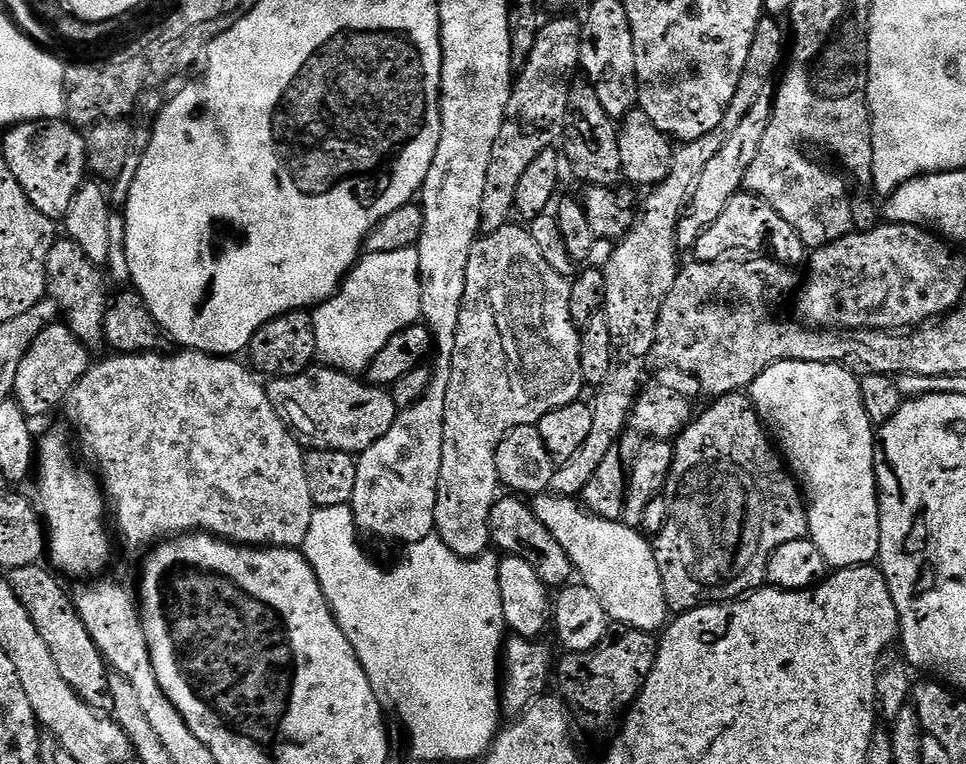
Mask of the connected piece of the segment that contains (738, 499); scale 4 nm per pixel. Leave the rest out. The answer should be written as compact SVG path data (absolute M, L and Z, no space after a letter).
M733 394L713 399L709 403L712 405L701 416L699 413L688 421L687 426L680 431L672 444L672 465L662 493L663 502L668 508L668 517L662 530L655 537L656 542L654 541L654 563L656 573L660 577L663 603L666 605L667 611L669 613L672 611L672 614L693 612L695 608L702 608L705 604L723 604L737 598L747 597L748 593L757 591L765 583L770 554L774 554L774 550L778 550L778 546L786 546L786 542L803 540L808 535L808 513L805 501L802 499L801 489L800 492L796 489L797 481L789 475L781 457L774 451L769 433L756 414L750 411L749 401L745 397L743 400L742 397L743 395Z

